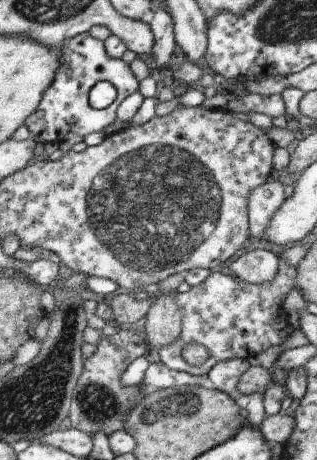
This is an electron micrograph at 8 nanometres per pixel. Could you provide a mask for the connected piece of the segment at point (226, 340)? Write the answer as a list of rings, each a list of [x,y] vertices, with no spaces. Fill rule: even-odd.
[[[281,262],[279,278],[265,285],[238,285],[230,276],[215,272],[198,286],[179,294],[178,306],[183,312],[183,327],[177,341],[157,349],[160,361],[169,369],[190,376],[203,376],[219,362],[250,358],[270,346],[284,344],[293,328],[287,323],[281,306],[285,296],[290,294],[292,285],[296,286],[297,268],[298,265],[292,267]],[[188,346],[204,346],[210,352],[207,360],[199,365],[187,363],[182,354]]]

